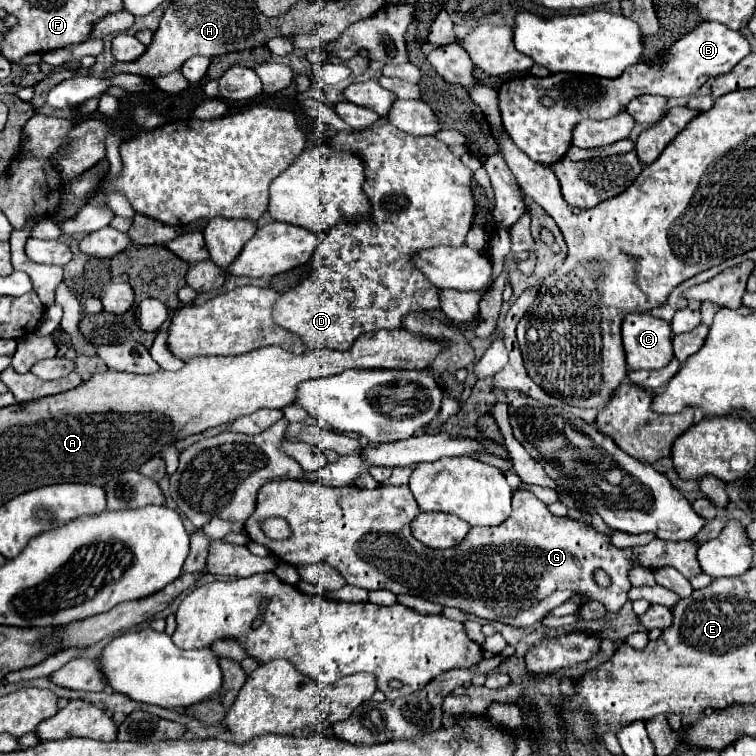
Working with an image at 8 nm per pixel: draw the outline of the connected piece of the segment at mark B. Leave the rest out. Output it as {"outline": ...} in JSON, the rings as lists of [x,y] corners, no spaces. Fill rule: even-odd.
{"outline":[[[702,22],[698,28],[694,28],[690,34],[676,40],[668,50],[662,50],[656,60],[640,62],[636,66],[628,66],[620,78],[584,78],[584,74],[550,74],[546,78],[538,78],[532,74],[508,80],[500,86],[500,110],[502,110],[502,122],[508,132],[508,136],[514,140],[514,144],[526,152],[532,160],[542,164],[552,164],[564,158],[566,150],[570,148],[572,130],[574,126],[584,118],[596,118],[604,120],[620,114],[628,105],[628,102],[642,94],[654,94],[667,98],[678,98],[678,96],[692,96],[710,76],[720,76],[730,72],[744,56],[750,54],[750,44],[744,38],[742,32],[730,30],[722,26],[720,22]],[[548,96],[554,100],[550,108],[542,104],[542,98]]]}

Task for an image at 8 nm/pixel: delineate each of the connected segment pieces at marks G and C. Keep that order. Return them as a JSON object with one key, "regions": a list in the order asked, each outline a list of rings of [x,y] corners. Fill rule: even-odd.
{"regions":[[[[274,480],[260,488],[258,502],[252,518],[246,520],[244,530],[250,540],[264,544],[276,558],[284,560],[290,566],[308,566],[316,562],[328,562],[336,568],[350,586],[366,588],[366,590],[390,590],[394,594],[412,594],[426,598],[430,602],[438,602],[442,606],[460,608],[466,614],[474,614],[482,620],[502,622],[510,626],[532,626],[540,622],[552,608],[564,604],[574,594],[582,592],[588,600],[600,600],[608,612],[618,612],[626,600],[630,590],[628,570],[634,564],[642,564],[644,568],[662,568],[674,566],[688,580],[700,574],[700,564],[696,560],[696,544],[694,542],[664,542],[652,540],[646,546],[618,550],[610,546],[610,536],[598,534],[592,526],[576,522],[572,518],[554,516],[544,502],[540,502],[532,492],[518,490],[514,492],[512,514],[506,522],[496,528],[472,528],[468,536],[450,550],[434,550],[418,542],[410,532],[410,518],[406,512],[416,512],[416,502],[410,494],[408,486],[380,486],[376,490],[364,490],[358,486],[330,488],[320,482],[310,480]],[[278,516],[286,518],[292,528],[292,536],[288,540],[270,540],[260,530],[260,522],[264,518]],[[604,570],[610,576],[610,586],[600,588],[594,580],[594,572]]],[[[648,312],[628,314],[622,320],[622,342],[630,370],[658,370],[674,356],[670,324]]]]}

